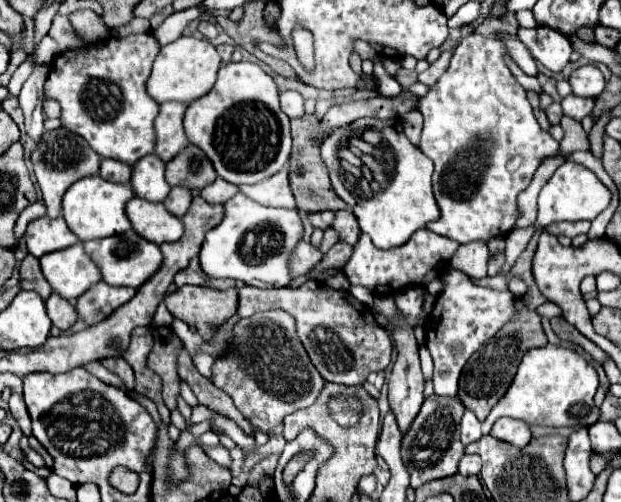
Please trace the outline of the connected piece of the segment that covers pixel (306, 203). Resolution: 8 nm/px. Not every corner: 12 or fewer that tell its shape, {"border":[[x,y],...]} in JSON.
{"border":[[313,115],[293,121],[289,167],[299,211],[339,211]]}

